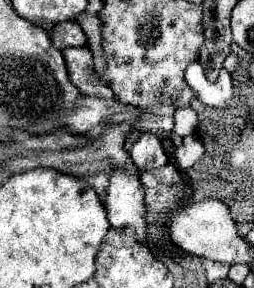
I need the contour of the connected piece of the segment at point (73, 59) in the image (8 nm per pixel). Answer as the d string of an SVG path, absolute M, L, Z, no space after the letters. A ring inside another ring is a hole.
M87 46L65 48L63 56L67 62L69 78L81 90L83 96L99 96L99 98L113 96L111 88L93 76L93 56Z

